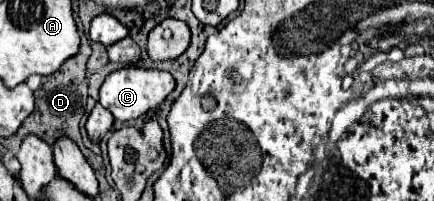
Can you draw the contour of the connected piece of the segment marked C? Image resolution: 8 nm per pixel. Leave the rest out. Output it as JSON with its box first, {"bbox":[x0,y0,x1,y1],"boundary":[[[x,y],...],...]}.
{"bbox":[100,66,174,122],"boundary":[[[126,66],[126,68],[120,68],[120,70],[106,76],[106,80],[104,80],[102,88],[100,88],[100,104],[106,110],[110,110],[116,120],[126,122],[126,120],[132,120],[132,118],[140,118],[148,110],[162,104],[162,100],[172,90],[174,90],[174,78],[168,72]]]}

